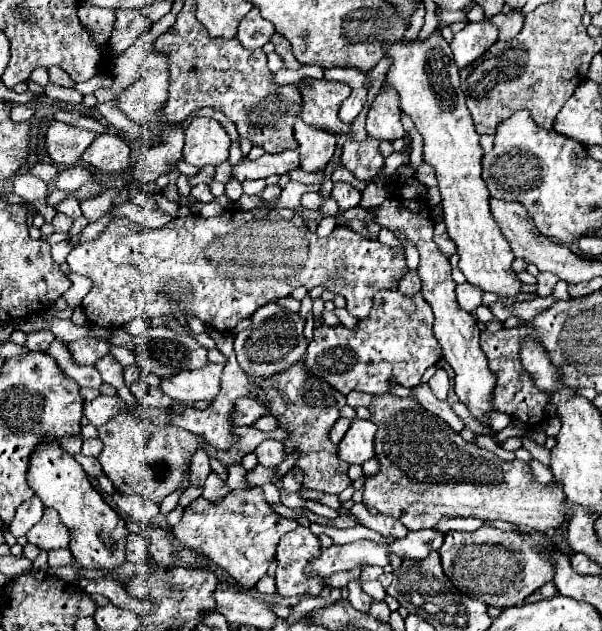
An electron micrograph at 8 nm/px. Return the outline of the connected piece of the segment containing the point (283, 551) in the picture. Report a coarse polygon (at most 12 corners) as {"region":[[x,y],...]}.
{"region":[[298,525],[278,543],[276,593],[320,595],[322,579],[302,569],[320,541]]}

